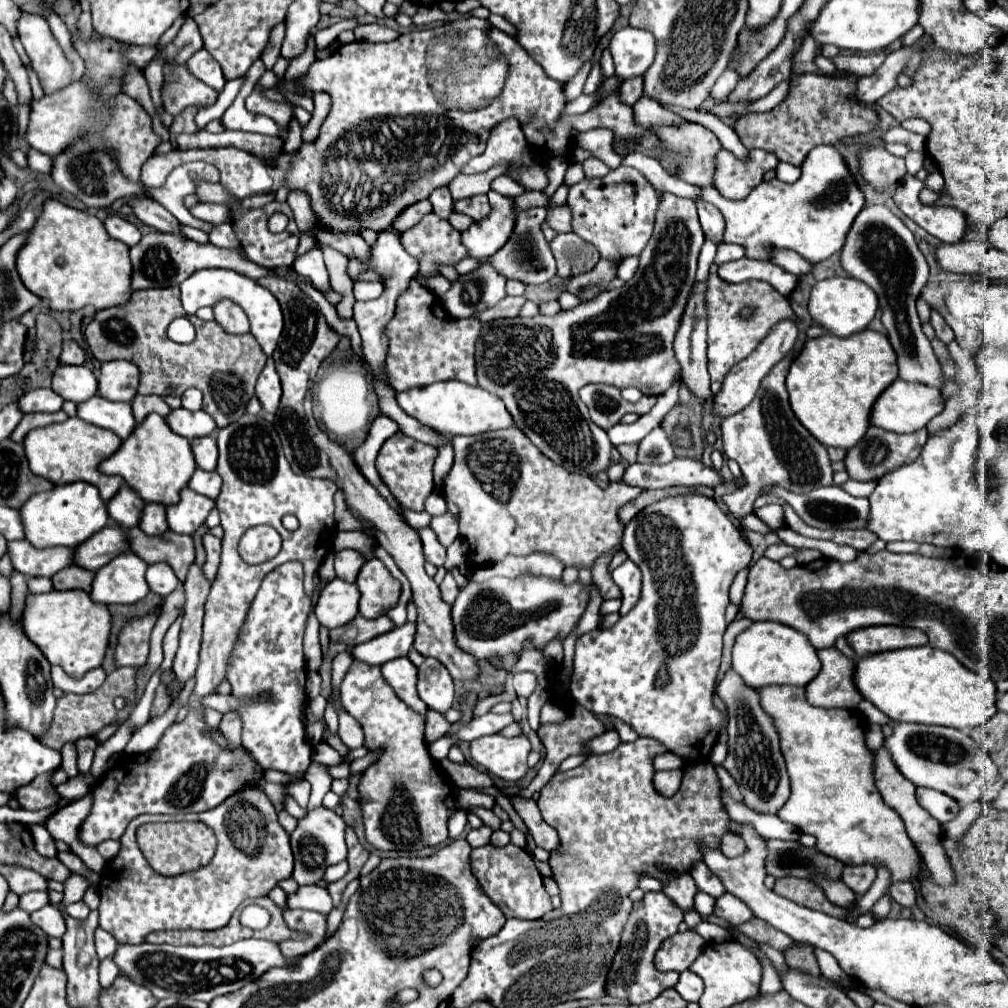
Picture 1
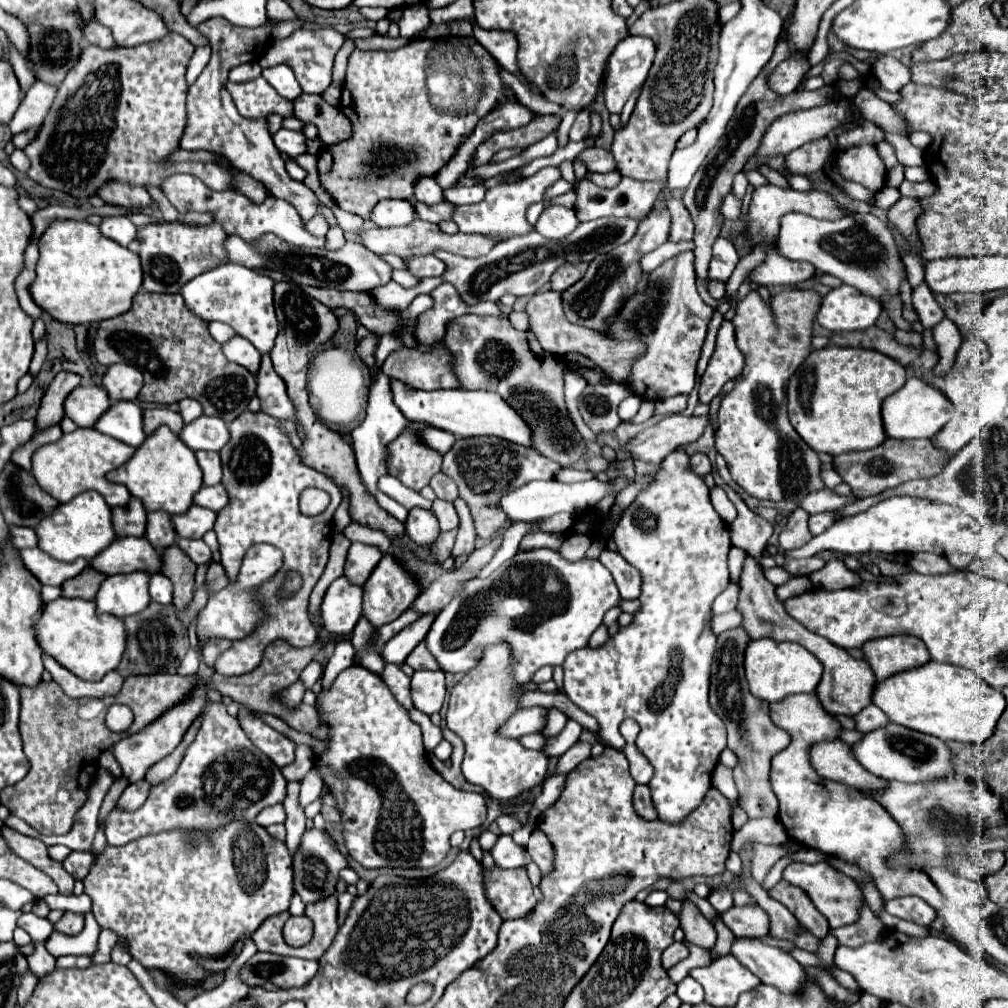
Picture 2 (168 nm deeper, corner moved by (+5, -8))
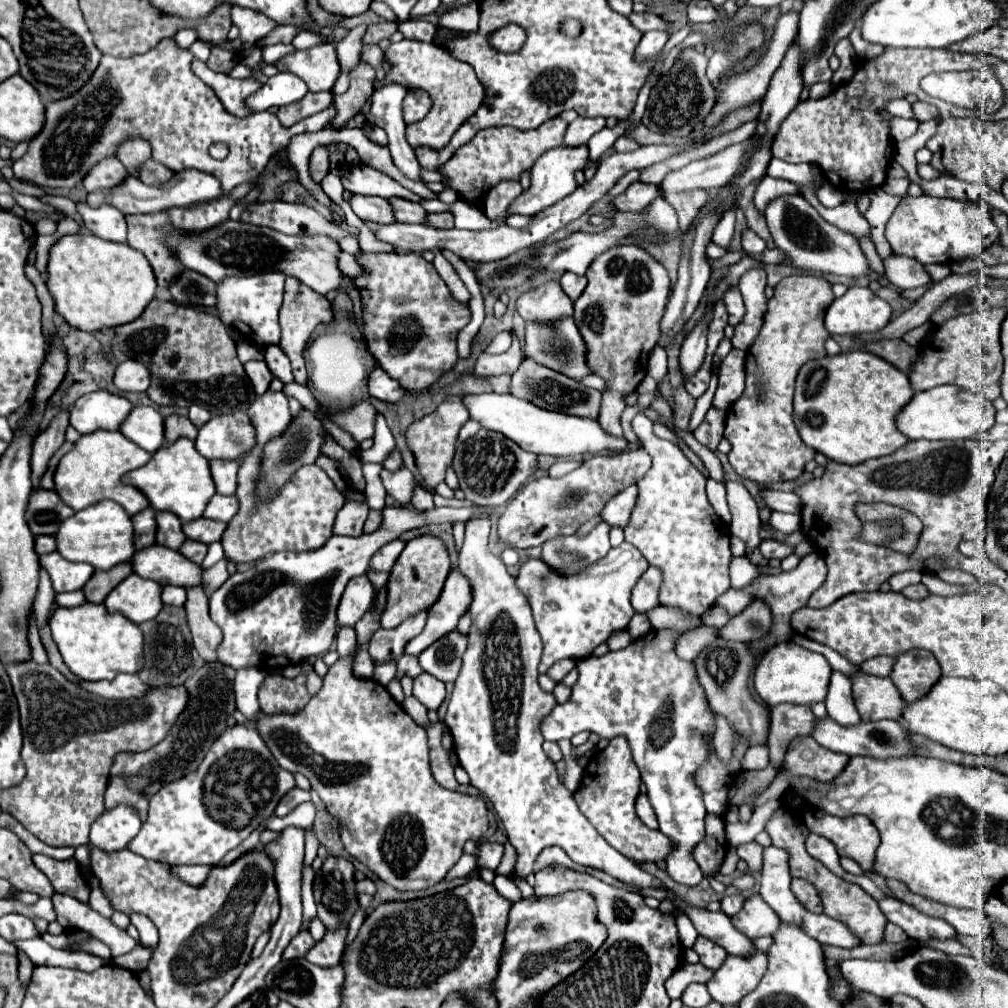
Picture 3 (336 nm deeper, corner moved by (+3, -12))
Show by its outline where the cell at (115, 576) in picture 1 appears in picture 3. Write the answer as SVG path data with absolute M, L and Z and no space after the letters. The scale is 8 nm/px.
M131 574L111 590L103 604L109 612L121 612L135 624L141 624L153 620L163 610L161 590L163 586L159 586L155 580Z

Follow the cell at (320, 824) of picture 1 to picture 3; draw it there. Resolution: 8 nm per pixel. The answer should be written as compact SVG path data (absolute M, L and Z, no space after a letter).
M327 856L315 876L313 890L317 916L325 928L337 930L341 924L347 926L359 908L353 864L347 858Z

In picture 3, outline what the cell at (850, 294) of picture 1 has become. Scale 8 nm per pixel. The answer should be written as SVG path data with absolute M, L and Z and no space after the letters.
M851 286L845 296L835 298L825 314L825 328L831 334L859 334L883 328L891 318L891 306L869 288Z

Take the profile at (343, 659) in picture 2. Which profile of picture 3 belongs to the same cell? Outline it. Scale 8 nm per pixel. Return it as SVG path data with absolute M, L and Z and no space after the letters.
M349 626L339 628L339 632L337 632L337 652L339 652L339 656L347 656L347 652L351 652L351 648L355 648L355 644L357 644L355 630L349 628Z

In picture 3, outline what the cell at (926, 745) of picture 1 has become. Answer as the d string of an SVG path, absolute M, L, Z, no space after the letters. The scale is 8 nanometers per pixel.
M831 716L817 718L815 732L811 736L823 746L833 752L841 752L847 756L875 756L875 758L895 758L895 756L909 756L911 752L911 742L907 730L895 722L895 720L879 720L879 722L861 722L855 726L841 726L837 724Z

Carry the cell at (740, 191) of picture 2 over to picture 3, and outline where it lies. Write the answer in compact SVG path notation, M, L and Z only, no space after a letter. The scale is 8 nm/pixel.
M738 207L733 208L733 210L728 210L727 214L723 216L723 220L717 224L717 228L713 232L713 244L721 246L721 248L729 248L729 244L733 240L737 209Z

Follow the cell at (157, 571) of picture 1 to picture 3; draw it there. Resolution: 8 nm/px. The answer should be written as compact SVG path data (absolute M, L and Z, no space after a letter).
M165 586L163 588L163 602L167 606L183 606L187 600L187 590L181 586Z

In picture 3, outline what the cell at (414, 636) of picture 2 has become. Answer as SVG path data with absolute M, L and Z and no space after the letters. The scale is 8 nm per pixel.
M453 568L449 572L449 578L445 582L445 588L439 600L433 604L433 608L429 608L429 616L423 632L407 644L405 654L417 656L439 638L453 632L457 628L459 618L469 610L471 600L473 600L473 594L471 594L469 578L459 568Z

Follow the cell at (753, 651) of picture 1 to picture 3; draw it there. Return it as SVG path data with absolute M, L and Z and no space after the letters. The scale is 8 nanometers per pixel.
M783 642L767 650L757 662L755 690L769 706L775 706L781 702L815 704L825 700L827 688L829 688L829 676L831 676L831 666L821 654L805 650L795 642Z

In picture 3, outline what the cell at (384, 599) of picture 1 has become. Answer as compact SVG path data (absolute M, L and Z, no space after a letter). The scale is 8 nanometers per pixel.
M423 534L423 536L409 540L405 550L401 552L399 560L395 562L391 576L389 576L387 608L381 616L381 626L383 628L397 628L409 616L413 616L421 610L429 610L441 594L449 570L451 570L451 556L449 556L449 550L441 538L431 536L431 534Z

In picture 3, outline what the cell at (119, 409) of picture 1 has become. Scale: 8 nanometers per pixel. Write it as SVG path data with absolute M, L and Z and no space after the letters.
M137 406L119 428L147 452L157 452L165 440L165 418L151 406Z

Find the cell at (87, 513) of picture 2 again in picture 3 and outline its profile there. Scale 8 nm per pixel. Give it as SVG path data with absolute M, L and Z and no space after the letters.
M111 500L97 502L67 518L57 532L57 550L71 562L87 562L97 570L109 570L119 562L127 562L135 554L131 516Z

